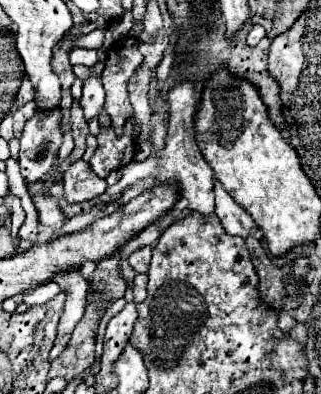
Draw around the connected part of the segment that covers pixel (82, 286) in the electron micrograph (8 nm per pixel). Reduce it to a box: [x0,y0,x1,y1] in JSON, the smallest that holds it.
[51,268,89,360]

